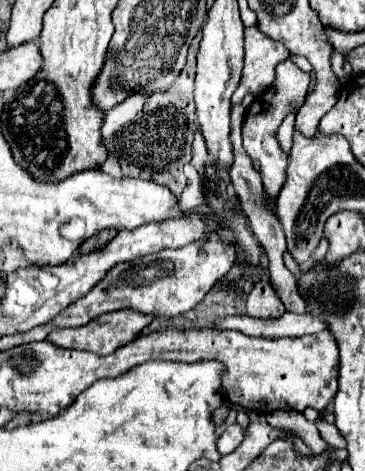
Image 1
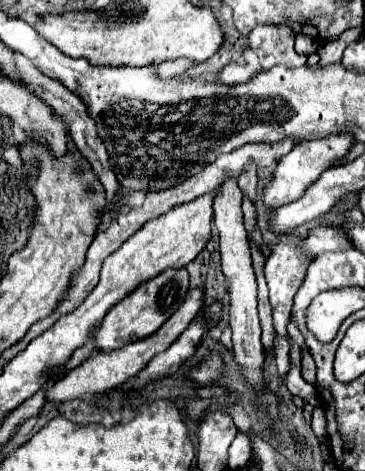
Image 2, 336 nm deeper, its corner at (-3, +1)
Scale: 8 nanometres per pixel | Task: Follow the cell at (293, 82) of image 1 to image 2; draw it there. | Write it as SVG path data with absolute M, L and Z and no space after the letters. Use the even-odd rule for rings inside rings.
M255 27L249 35L249 47L259 57L263 69L271 69L276 65L301 67L308 58L295 52L293 31L287 27Z

